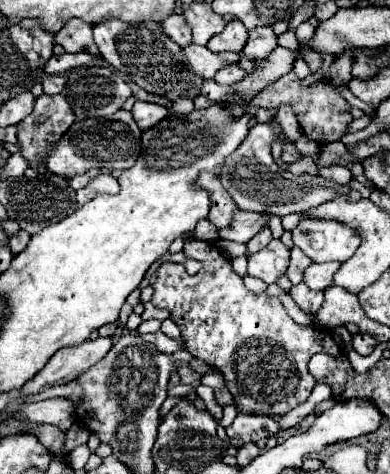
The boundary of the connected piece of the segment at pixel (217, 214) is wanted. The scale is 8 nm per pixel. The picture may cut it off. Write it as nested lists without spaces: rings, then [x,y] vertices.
[[[199,173],[199,179],[195,179],[197,187],[207,189],[207,193],[211,195],[211,211],[207,215],[207,219],[217,227],[227,227],[233,219],[233,213],[237,211],[237,205],[233,203],[231,195],[225,191],[225,187],[221,185],[219,177],[207,175],[207,173]]]

